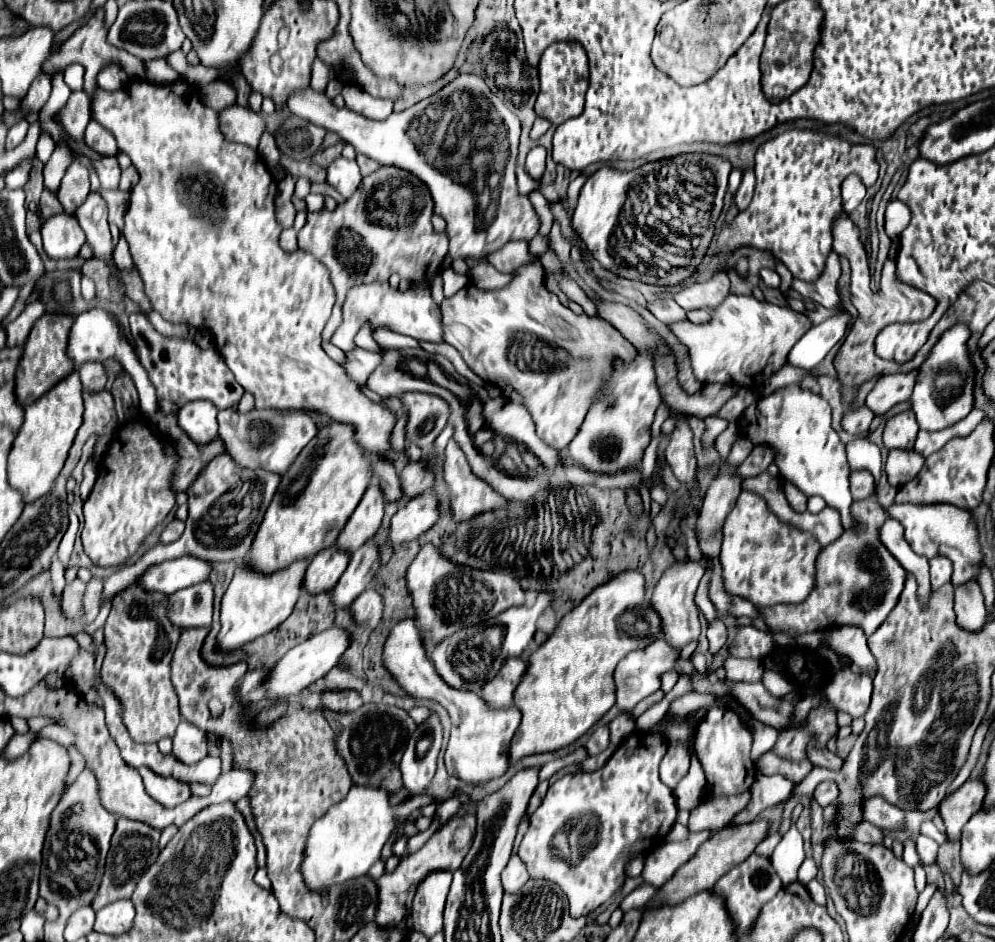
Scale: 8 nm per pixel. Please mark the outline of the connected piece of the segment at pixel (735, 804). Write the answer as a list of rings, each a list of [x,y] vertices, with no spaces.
[[[739,794],[739,796],[713,796],[703,800],[697,808],[691,810],[689,818],[689,830],[691,832],[703,832],[703,830],[719,830],[729,824],[729,820],[743,810],[749,803],[747,796],[751,794]]]

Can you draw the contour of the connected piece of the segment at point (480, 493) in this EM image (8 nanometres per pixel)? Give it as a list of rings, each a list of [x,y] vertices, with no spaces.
[[[451,438],[445,450],[445,464],[443,464],[443,478],[449,490],[449,508],[451,508],[451,518],[455,522],[467,522],[469,518],[475,518],[477,514],[489,512],[489,510],[505,510],[505,496],[497,494],[487,482],[481,482],[481,478],[477,478],[467,460],[465,454],[461,454],[461,448],[457,446],[457,440]]]

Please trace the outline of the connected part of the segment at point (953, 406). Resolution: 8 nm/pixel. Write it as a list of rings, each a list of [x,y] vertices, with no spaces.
[[[957,324],[949,328],[939,342],[933,346],[931,354],[919,368],[919,378],[911,394],[913,412],[917,416],[919,428],[927,432],[937,432],[947,426],[953,426],[961,418],[965,418],[973,408],[973,366],[967,358],[965,342],[971,336],[965,324]]]

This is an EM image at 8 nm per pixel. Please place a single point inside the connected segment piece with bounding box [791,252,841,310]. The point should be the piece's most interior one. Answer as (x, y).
(824, 290)

